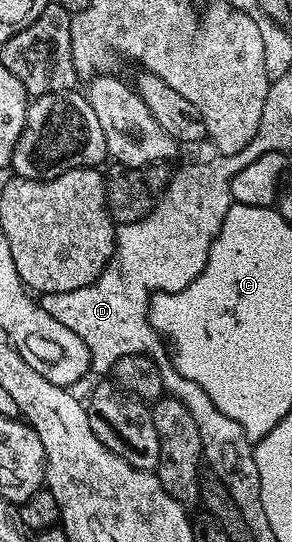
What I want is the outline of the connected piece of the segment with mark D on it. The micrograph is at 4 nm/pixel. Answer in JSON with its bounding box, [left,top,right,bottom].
[40,248,175,373]

